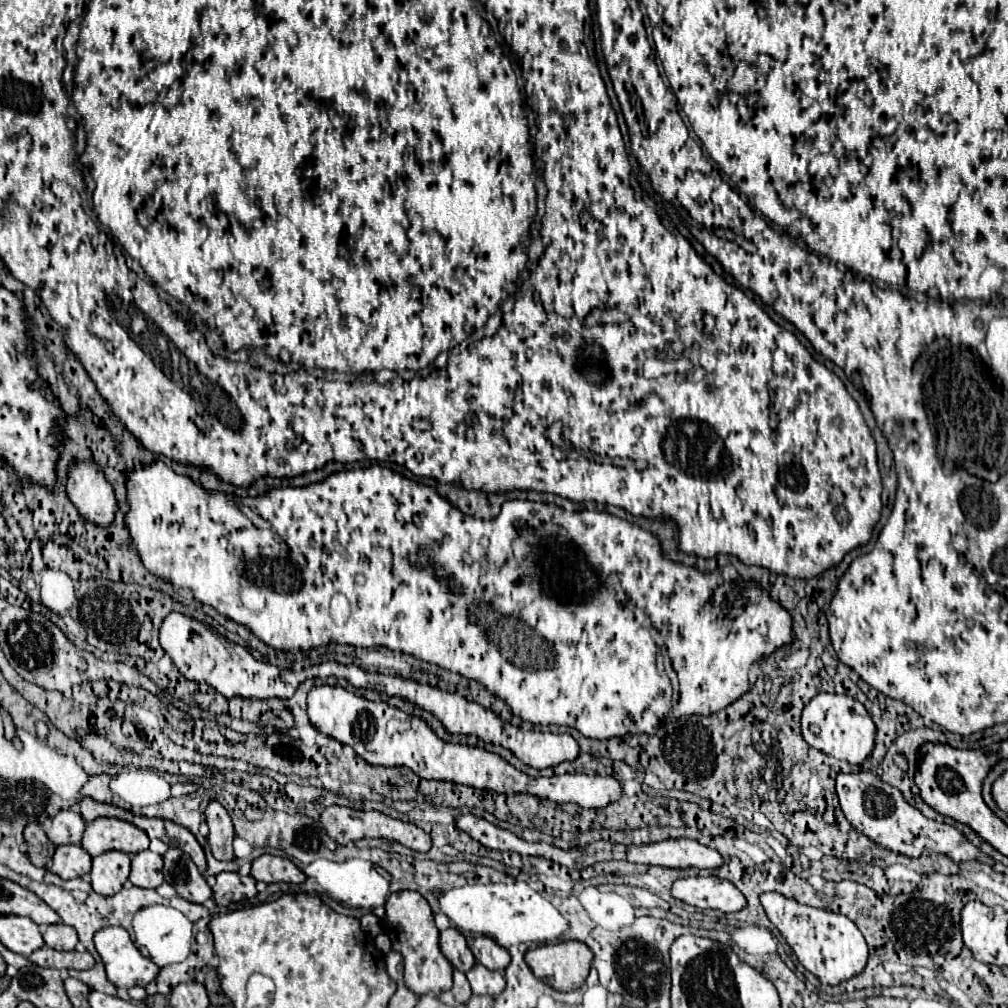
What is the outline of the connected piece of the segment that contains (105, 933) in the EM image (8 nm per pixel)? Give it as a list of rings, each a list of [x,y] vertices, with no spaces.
[[[122,927],[98,929],[94,935],[94,945],[106,967],[108,981],[116,987],[146,987],[160,971],[150,959],[140,955],[130,935]]]

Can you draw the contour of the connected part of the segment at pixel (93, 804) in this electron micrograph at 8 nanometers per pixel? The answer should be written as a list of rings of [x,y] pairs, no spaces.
[[[82,797],[82,801],[80,801],[80,813],[90,823],[96,817],[120,817],[120,807],[98,803],[98,801],[90,799],[90,797]]]

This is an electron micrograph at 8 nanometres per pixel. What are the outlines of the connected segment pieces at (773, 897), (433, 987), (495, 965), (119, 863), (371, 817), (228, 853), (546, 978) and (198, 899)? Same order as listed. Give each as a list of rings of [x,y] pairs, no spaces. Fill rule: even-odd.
[[[762,893],[760,901],[768,919],[782,933],[798,961],[820,981],[834,985],[854,977],[864,969],[868,959],[868,945],[858,927],[846,915],[800,905],[796,899],[784,897],[782,893]]]
[[[416,891],[392,893],[386,901],[388,925],[396,933],[396,947],[404,957],[404,981],[410,991],[424,995],[426,991],[440,993],[452,987],[452,965],[438,947],[438,929],[428,901]]]
[[[476,937],[470,945],[470,951],[474,953],[476,961],[482,963],[488,969],[506,969],[510,955],[504,947],[500,947],[496,941],[492,941],[490,937]]]
[[[106,851],[92,859],[92,889],[100,895],[116,895],[130,873],[130,855],[120,851]]]
[[[332,805],[332,807],[326,807],[320,815],[320,821],[322,821],[322,827],[328,831],[328,835],[340,843],[340,845],[346,845],[346,843],[352,843],[352,841],[358,841],[358,839],[364,839],[364,837],[382,837],[382,839],[388,839],[388,841],[396,841],[396,843],[402,843],[404,847],[408,849],[414,849],[414,851],[422,851],[426,853],[432,845],[430,841],[430,835],[424,833],[420,827],[416,827],[414,823],[406,823],[406,821],[400,821],[400,819],[392,819],[380,811],[356,811],[356,809],[348,809],[348,807],[340,807],[340,805]]]
[[[210,801],[204,815],[206,815],[206,823],[210,827],[208,847],[210,847],[212,855],[218,861],[232,861],[234,859],[234,853],[232,853],[234,827],[228,817],[228,811],[218,801]]]
[[[582,941],[538,945],[526,951],[526,963],[544,983],[558,991],[574,991],[584,985],[594,953]]]
[[[170,847],[164,855],[164,879],[170,883],[180,897],[190,903],[204,903],[212,897],[212,889],[208,887],[206,879],[196,869],[194,861],[180,849]]]

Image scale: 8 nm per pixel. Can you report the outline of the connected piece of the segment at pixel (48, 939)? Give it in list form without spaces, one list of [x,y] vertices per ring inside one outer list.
[[[62,923],[48,925],[42,937],[44,937],[44,943],[48,947],[58,949],[58,951],[72,951],[76,947],[76,943],[78,943],[76,929],[68,927],[68,925],[62,925]]]

